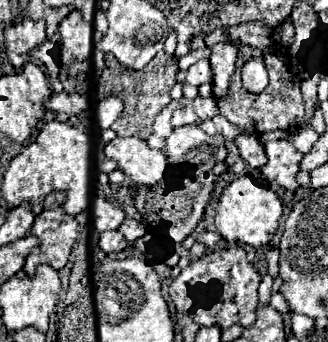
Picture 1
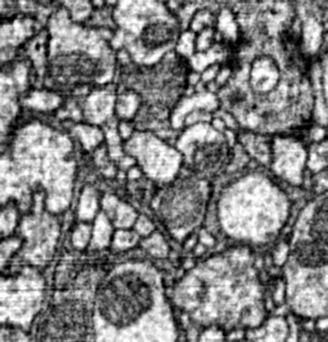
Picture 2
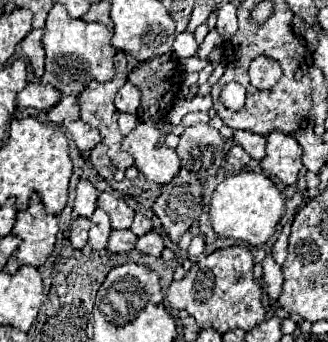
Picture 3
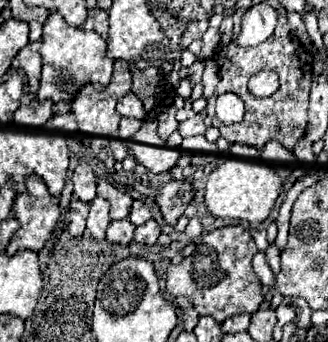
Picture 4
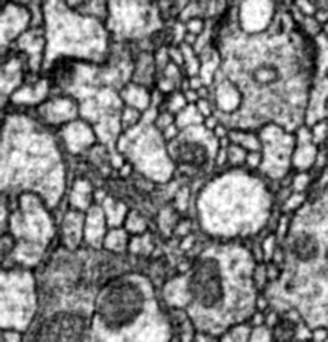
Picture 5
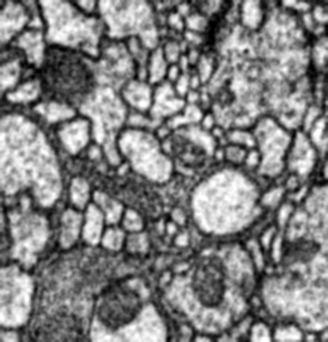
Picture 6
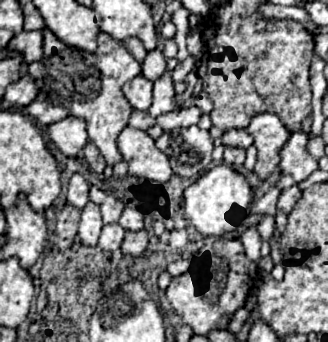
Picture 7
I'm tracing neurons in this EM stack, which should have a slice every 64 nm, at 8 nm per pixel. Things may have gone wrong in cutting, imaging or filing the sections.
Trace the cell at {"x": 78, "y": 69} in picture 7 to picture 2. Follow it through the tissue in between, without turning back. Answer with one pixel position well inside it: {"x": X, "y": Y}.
{"x": 99, "y": 107}

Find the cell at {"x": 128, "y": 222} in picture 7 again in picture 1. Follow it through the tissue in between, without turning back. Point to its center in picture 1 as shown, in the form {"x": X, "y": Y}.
{"x": 132, "y": 229}

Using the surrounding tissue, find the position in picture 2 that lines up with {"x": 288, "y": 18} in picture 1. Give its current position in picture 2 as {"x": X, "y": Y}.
{"x": 298, "y": 17}

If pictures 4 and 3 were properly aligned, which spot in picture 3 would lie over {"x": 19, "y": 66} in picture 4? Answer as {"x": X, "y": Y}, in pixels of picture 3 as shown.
{"x": 20, "y": 50}

